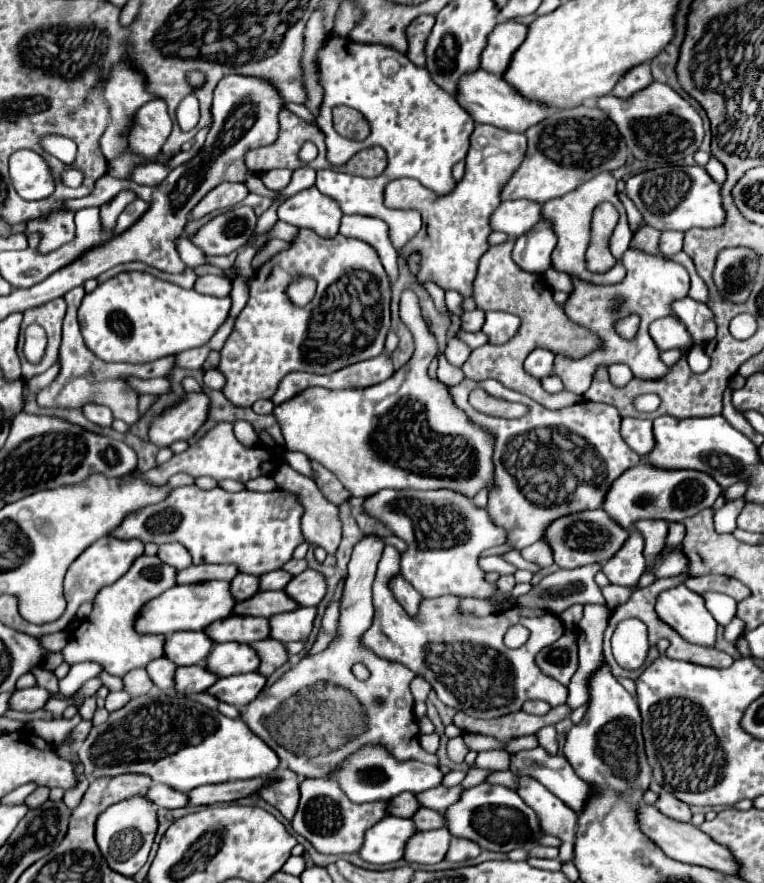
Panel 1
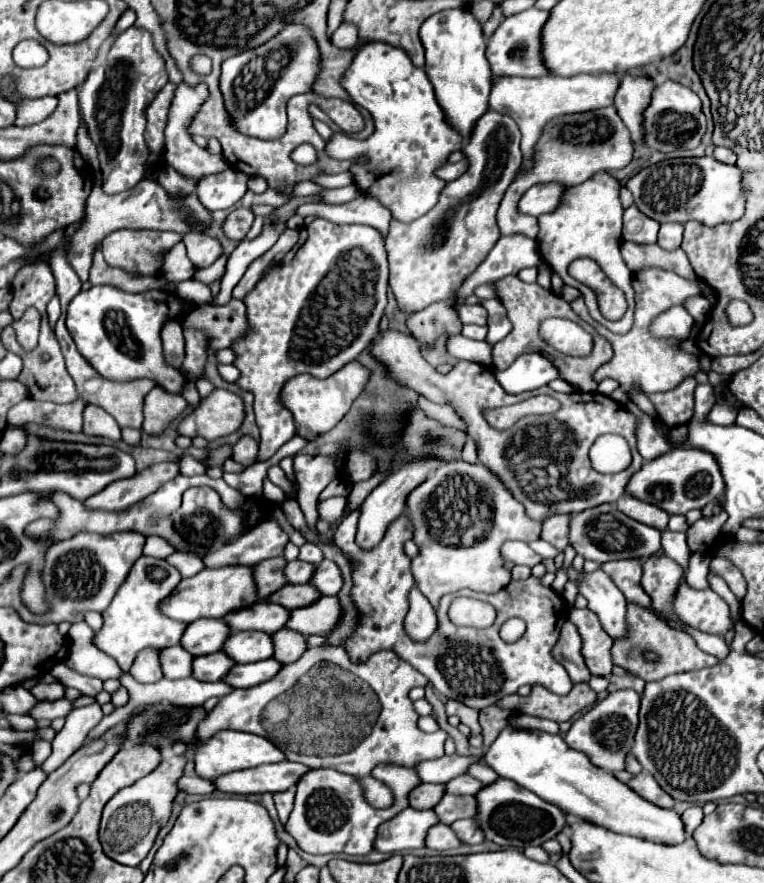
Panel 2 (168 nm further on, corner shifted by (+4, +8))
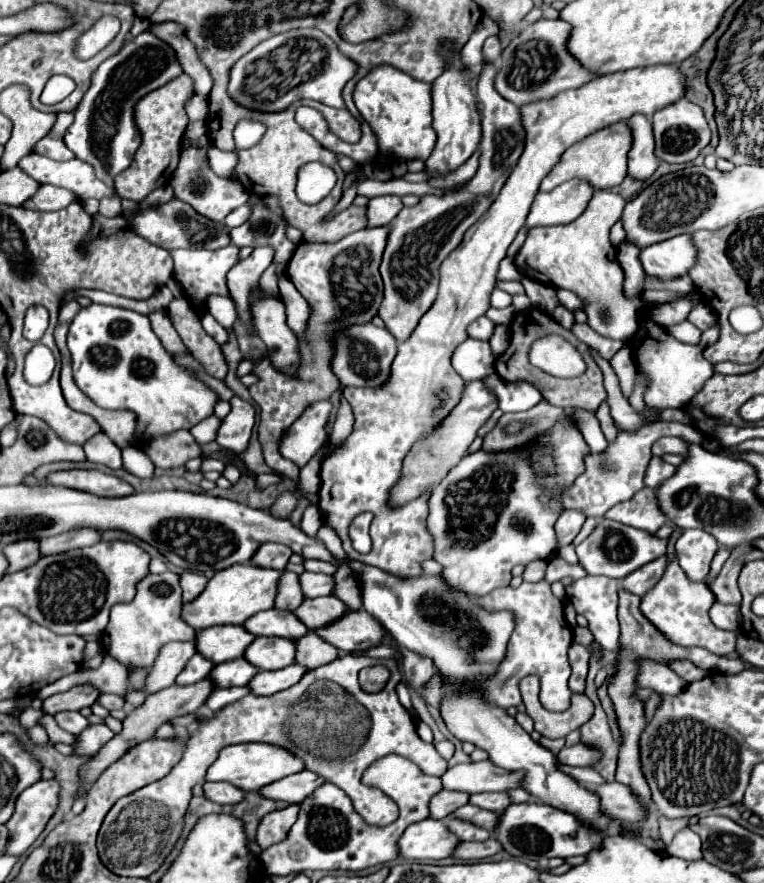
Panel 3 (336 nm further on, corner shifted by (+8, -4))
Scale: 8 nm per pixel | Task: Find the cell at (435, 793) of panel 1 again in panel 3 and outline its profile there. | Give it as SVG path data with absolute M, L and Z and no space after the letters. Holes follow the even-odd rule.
M477 793L477 795L471 795L469 797L469 803L471 805L477 805L481 809L487 809L487 811L503 811L511 801L505 793Z

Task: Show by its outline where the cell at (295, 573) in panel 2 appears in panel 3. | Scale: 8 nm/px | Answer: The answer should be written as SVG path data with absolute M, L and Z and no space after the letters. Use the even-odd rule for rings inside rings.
M305 571L305 573L299 575L299 585L303 587L303 595L305 597L331 595L331 591L333 591L333 577Z

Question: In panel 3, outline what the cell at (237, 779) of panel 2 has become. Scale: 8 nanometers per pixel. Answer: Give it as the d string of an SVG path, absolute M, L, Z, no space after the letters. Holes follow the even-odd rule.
M299 771L295 775L287 775L287 779L279 779L261 787L257 793L265 799L285 801L285 803L301 803L307 795L315 791L315 787L323 785L325 779L315 775L313 771Z

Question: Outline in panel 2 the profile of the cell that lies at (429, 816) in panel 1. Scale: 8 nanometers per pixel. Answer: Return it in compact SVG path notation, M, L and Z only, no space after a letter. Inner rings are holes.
M445 795L439 805L435 807L437 817L441 819L441 823L451 825L453 821L461 819L461 817L473 817L477 815L477 801L473 797L457 797L457 795Z

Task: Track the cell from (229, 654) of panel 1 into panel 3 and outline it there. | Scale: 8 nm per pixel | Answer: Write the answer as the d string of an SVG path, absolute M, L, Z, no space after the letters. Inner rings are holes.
M255 637L255 641L245 649L245 659L259 671L283 669L295 659L295 645L281 637Z

